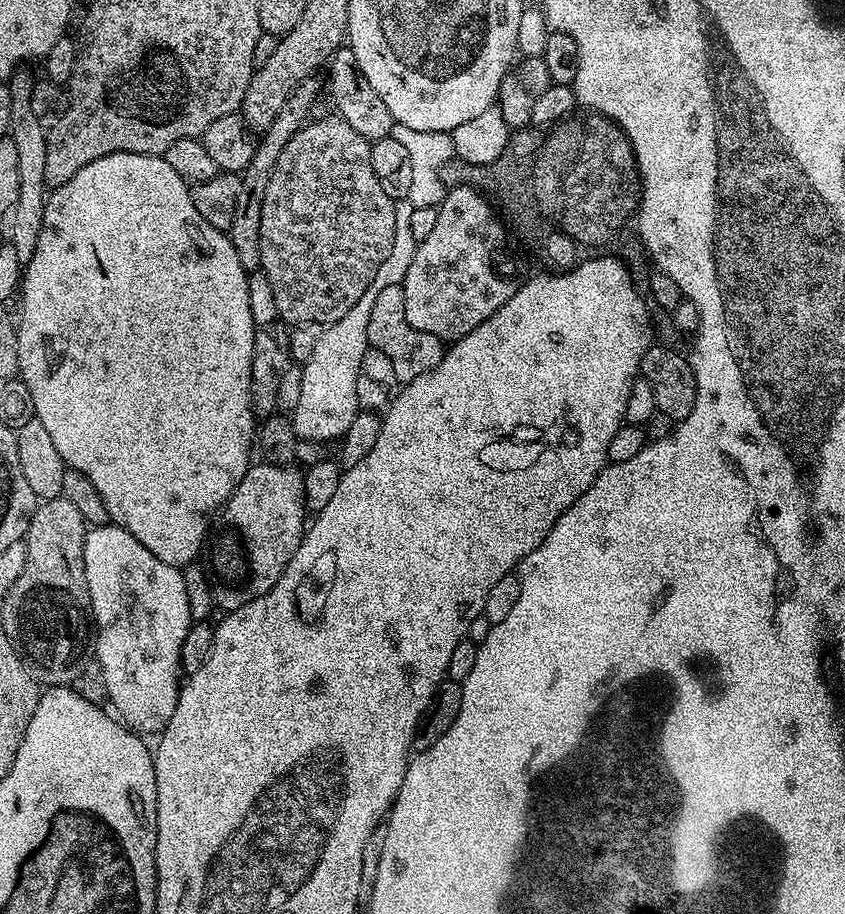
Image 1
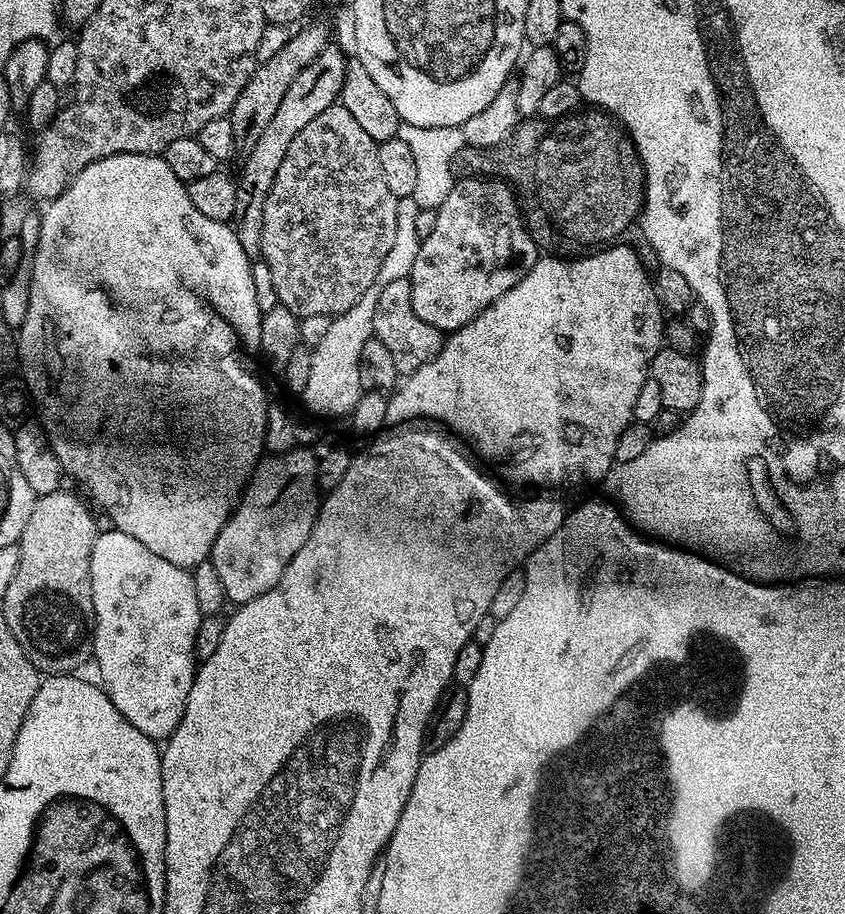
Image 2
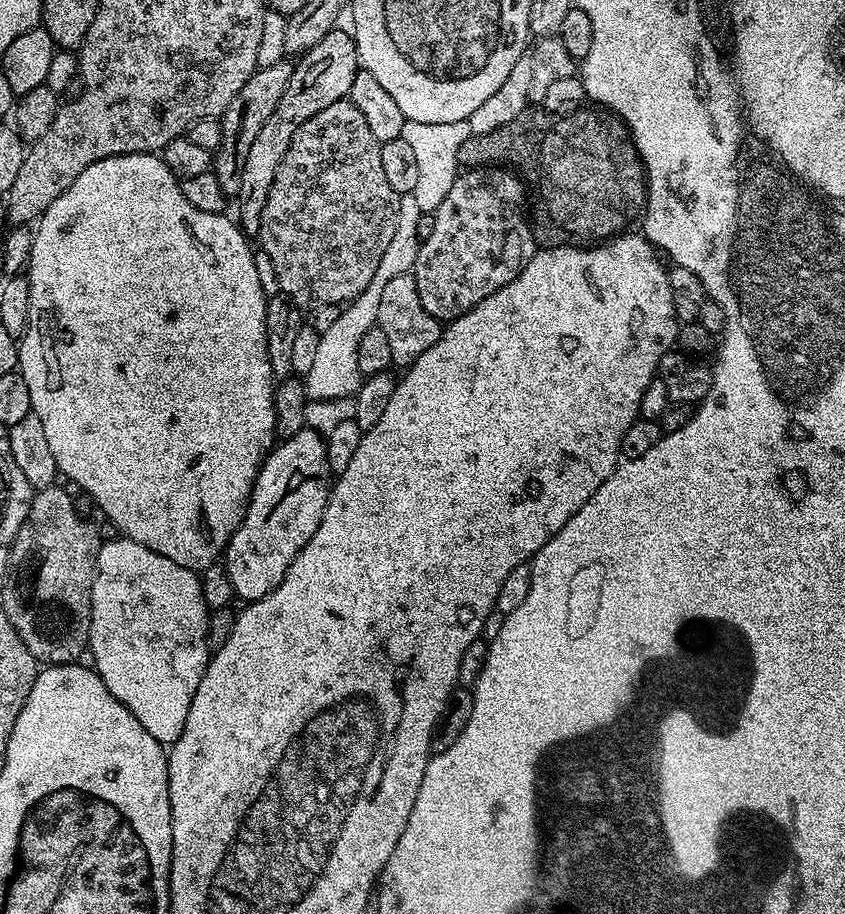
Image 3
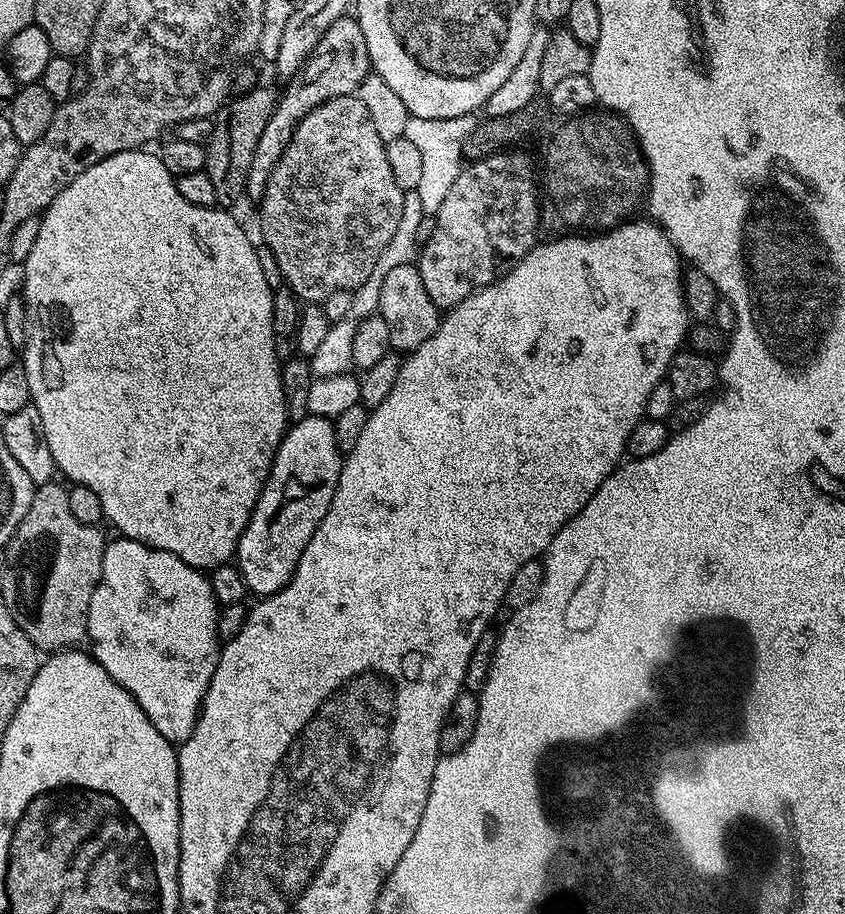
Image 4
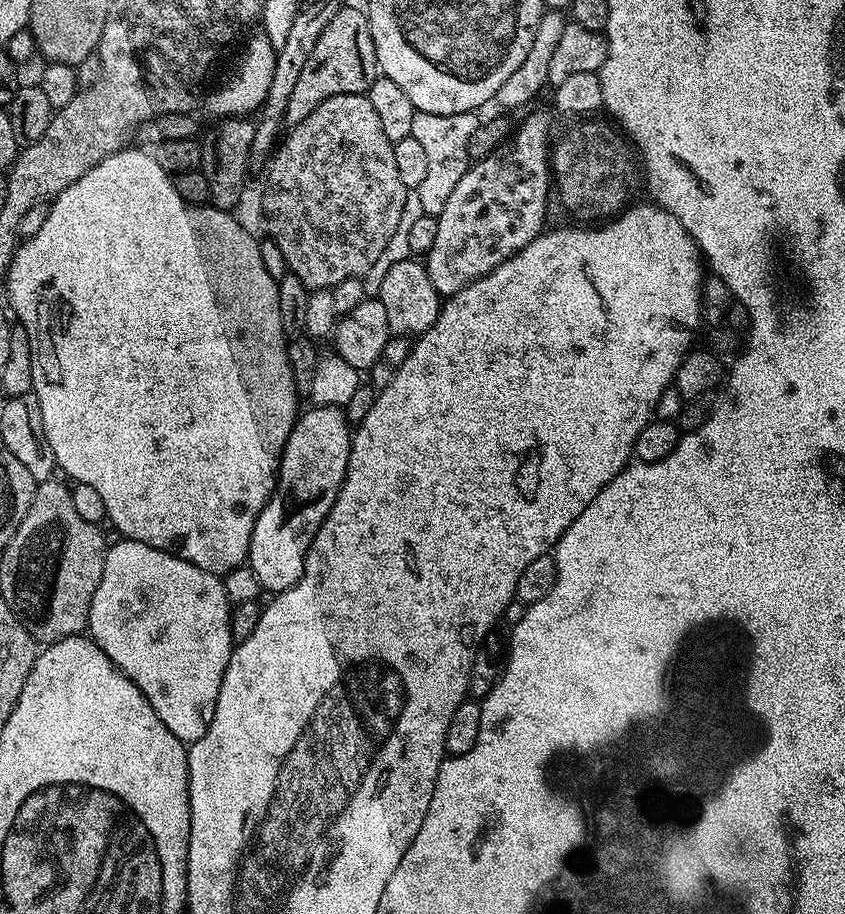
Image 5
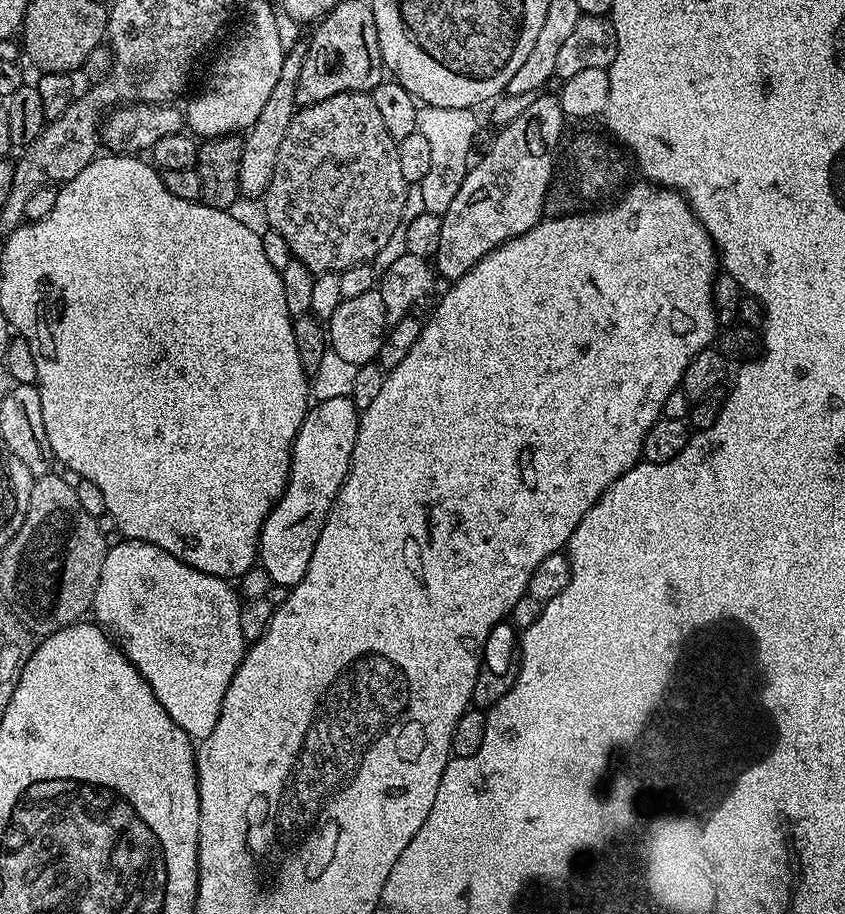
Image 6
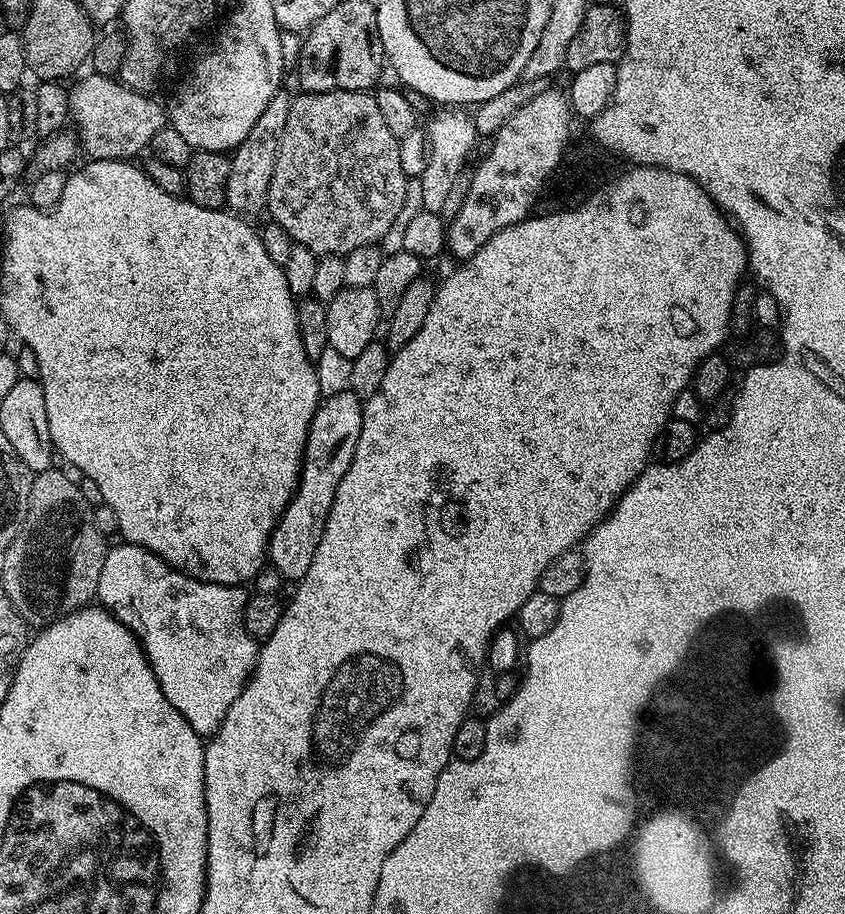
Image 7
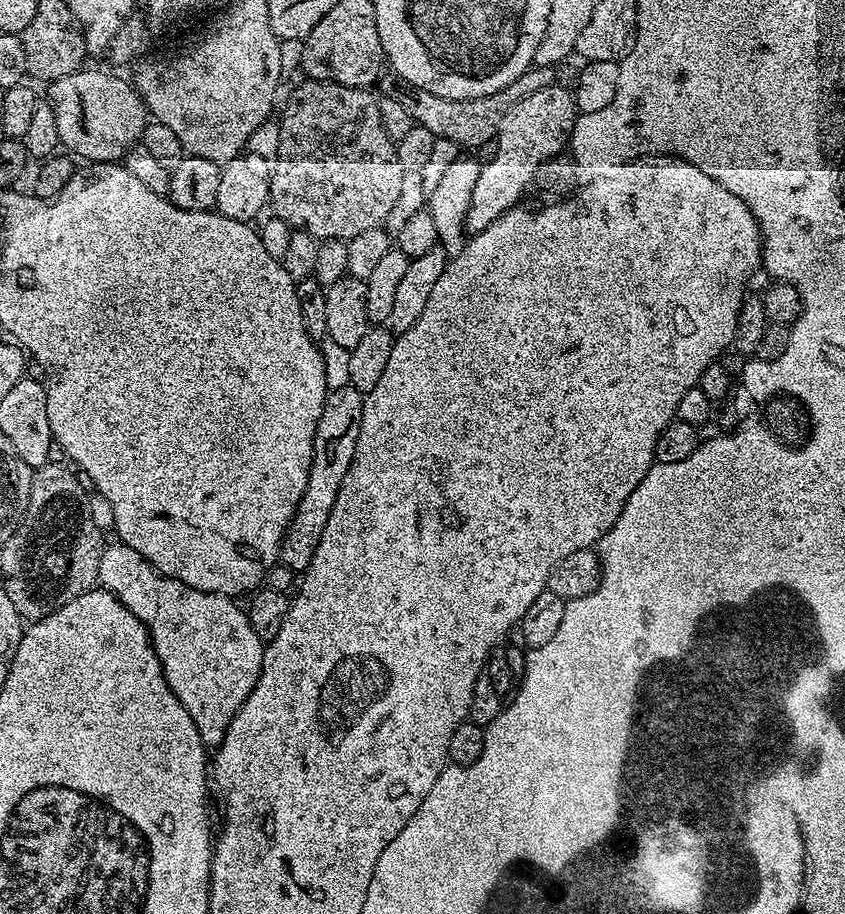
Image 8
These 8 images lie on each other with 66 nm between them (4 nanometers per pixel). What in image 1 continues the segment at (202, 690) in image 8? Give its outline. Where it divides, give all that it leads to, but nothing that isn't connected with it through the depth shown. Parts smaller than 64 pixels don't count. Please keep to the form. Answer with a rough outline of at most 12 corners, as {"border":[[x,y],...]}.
{"border":[[103,522],[84,573],[111,711],[163,732],[194,623],[181,569]]}

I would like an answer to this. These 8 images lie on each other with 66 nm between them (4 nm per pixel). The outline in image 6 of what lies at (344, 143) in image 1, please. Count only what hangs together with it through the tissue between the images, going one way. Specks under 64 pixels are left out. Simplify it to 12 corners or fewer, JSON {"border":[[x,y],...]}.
{"border":[[366,92],[301,107],[262,197],[314,274],[404,219],[398,141]]}

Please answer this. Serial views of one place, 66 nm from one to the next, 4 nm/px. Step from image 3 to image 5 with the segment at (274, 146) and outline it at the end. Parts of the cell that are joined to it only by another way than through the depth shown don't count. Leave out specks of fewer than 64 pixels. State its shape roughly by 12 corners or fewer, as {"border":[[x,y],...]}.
{"border":[[337,7],[286,102],[291,126],[377,75],[367,11]]}

